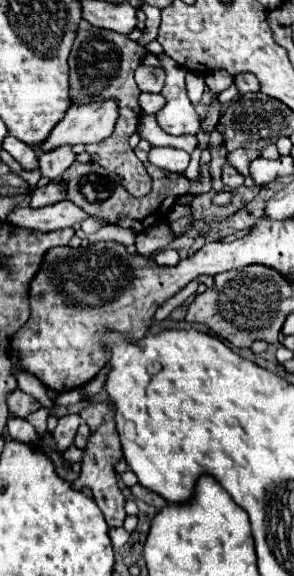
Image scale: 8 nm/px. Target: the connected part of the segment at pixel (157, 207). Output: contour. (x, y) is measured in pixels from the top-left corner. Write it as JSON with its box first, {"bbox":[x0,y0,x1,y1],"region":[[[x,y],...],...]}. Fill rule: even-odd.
{"bbox":[64,140,212,234],"region":[[[142,140],[142,148],[138,148],[138,156],[146,164],[146,170],[148,170],[148,174],[152,176],[152,182],[154,182],[152,192],[146,194],[144,198],[134,198],[132,194],[128,194],[124,190],[124,186],[118,182],[118,176],[110,174],[104,166],[98,166],[96,162],[82,164],[82,162],[76,160],[64,172],[64,180],[68,182],[68,200],[74,202],[76,206],[80,206],[82,210],[86,210],[88,214],[94,214],[94,216],[102,218],[108,224],[120,224],[120,226],[130,228],[138,234],[138,232],[146,230],[148,226],[156,224],[158,220],[162,220],[180,196],[184,196],[188,192],[206,194],[206,192],[212,190],[212,178],[210,178],[210,172],[208,172],[208,168],[210,168],[208,164],[200,166],[200,178],[198,180],[188,180],[184,174],[170,174],[168,170],[156,168],[154,164],[150,164],[150,160],[148,160],[150,148],[152,146],[146,140]]]}

